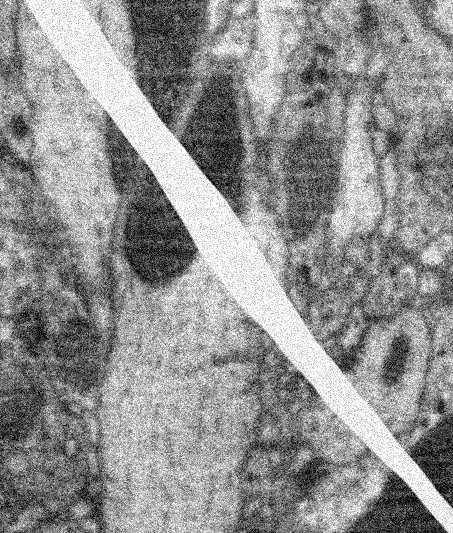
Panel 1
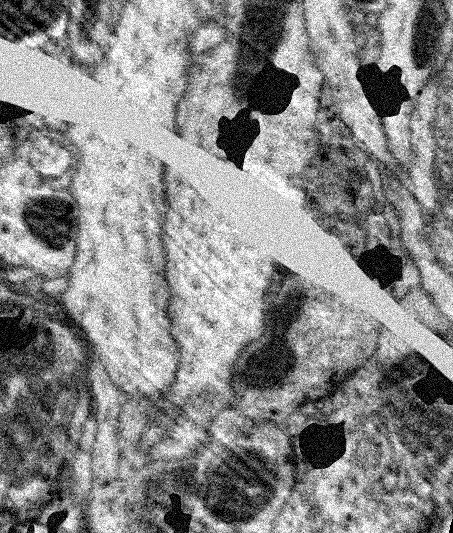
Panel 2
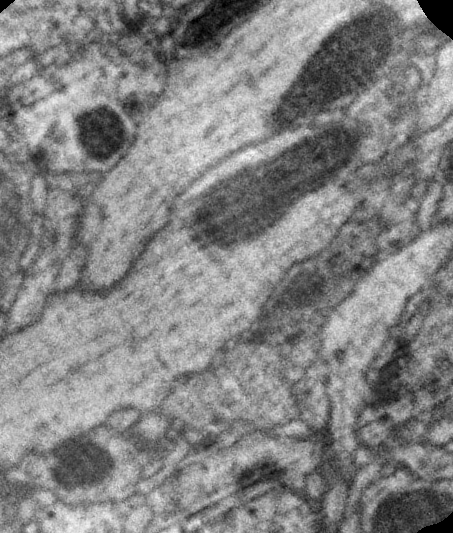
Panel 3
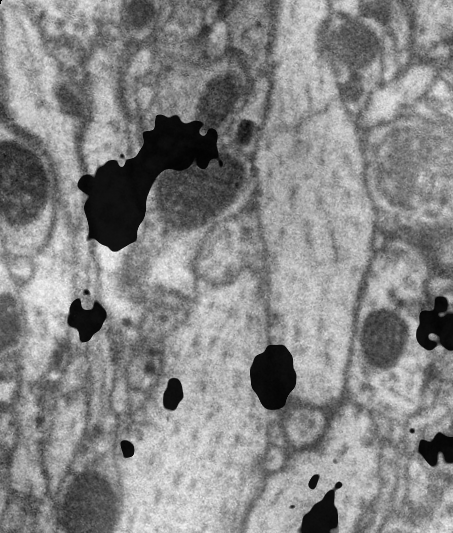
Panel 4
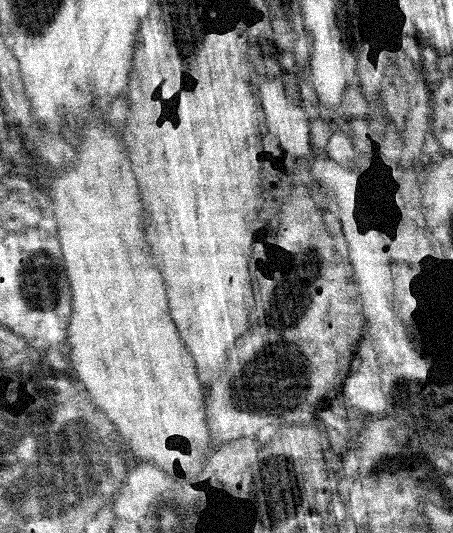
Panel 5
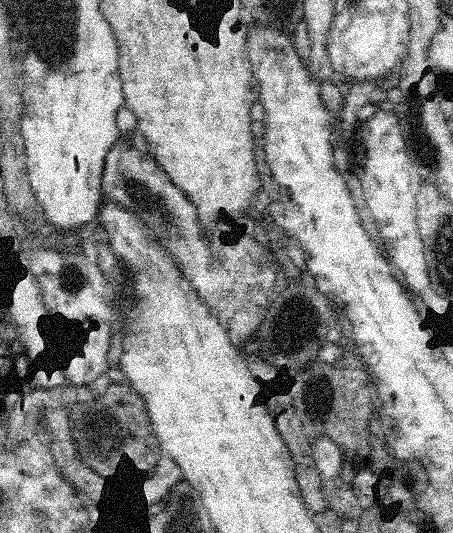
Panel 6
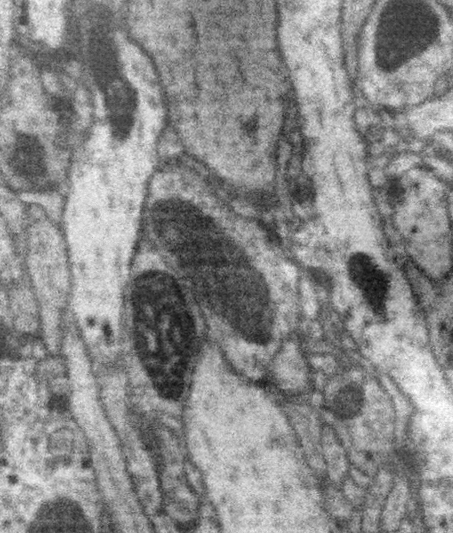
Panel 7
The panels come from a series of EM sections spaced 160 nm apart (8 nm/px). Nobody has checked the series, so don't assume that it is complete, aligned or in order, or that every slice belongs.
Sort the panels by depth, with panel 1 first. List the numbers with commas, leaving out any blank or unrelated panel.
1, 3, 2, 5, 4, 6, 7

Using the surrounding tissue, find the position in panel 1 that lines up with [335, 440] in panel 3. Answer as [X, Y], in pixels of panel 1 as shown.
[438, 256]

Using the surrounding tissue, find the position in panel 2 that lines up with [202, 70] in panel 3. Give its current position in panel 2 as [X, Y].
[104, 74]

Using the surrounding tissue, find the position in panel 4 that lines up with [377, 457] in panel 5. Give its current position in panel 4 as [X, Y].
[123, 74]

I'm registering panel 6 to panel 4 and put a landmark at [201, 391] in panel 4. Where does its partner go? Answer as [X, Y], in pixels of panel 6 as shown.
[213, 150]

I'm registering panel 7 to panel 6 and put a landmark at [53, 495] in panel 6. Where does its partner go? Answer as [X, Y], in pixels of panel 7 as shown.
[71, 513]

